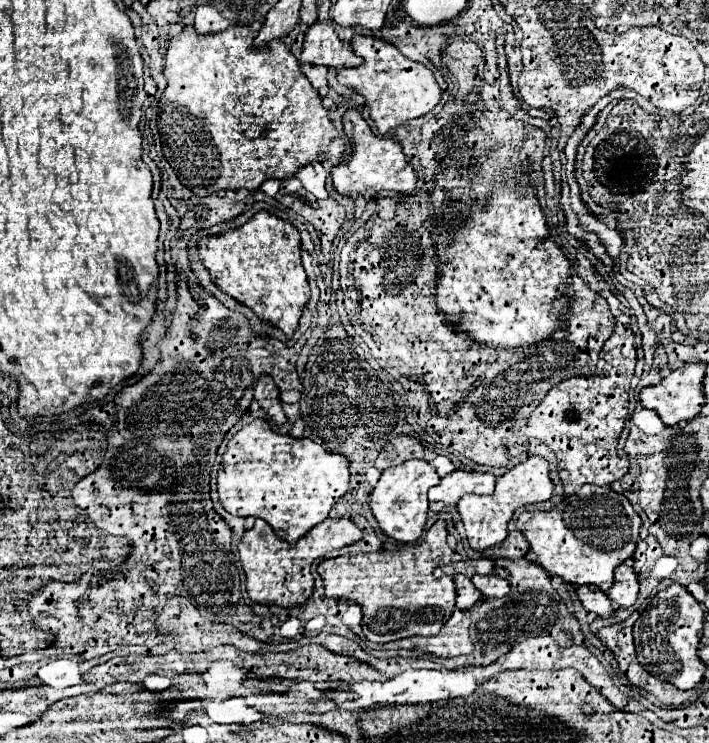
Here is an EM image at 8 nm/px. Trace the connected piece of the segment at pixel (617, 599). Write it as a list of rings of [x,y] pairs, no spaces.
[[[621,564],[615,570],[615,584],[611,586],[611,590],[607,590],[607,594],[617,606],[629,608],[637,600],[637,594],[639,594],[639,580],[637,580],[635,570],[627,564]]]

